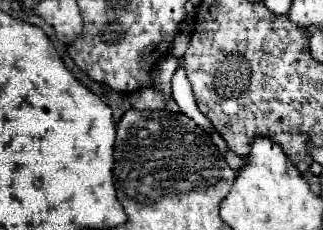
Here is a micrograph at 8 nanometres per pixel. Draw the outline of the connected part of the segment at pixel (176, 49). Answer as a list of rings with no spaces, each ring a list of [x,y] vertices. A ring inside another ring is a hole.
[[[179,34],[175,40],[173,40],[173,48],[171,48],[171,54],[173,56],[183,56],[185,54],[185,50],[187,50],[187,46],[189,46],[189,36],[185,36],[185,34]]]

